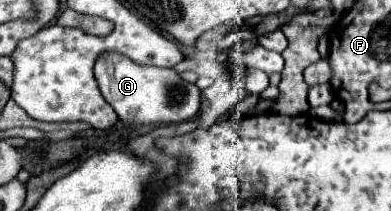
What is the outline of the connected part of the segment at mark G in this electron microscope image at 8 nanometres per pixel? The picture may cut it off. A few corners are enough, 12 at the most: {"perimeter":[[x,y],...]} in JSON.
{"perimeter":[[95,63],[101,95],[127,127],[181,123],[201,91],[173,69]]}

